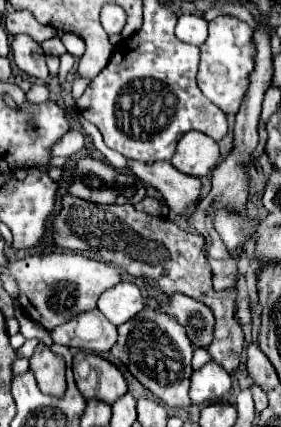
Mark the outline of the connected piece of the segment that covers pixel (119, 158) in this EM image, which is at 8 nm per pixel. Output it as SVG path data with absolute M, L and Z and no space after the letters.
M82 119L82 125L84 125L84 131L92 137L92 141L94 141L94 145L96 145L96 149L105 156L112 166L123 170L128 169L127 158L124 158L124 156L117 151L109 149L104 143L103 137L100 135L100 131L98 131L94 125L90 125L90 123L88 123L88 121L84 121L84 119Z

